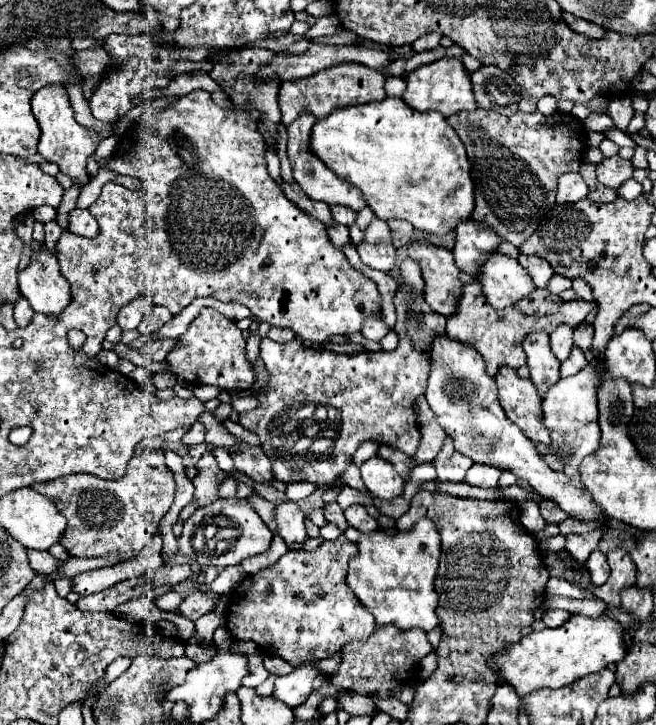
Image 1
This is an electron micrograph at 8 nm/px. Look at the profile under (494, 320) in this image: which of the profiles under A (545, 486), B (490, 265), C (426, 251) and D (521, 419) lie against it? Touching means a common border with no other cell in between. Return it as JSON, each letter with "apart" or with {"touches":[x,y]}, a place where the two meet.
{"A":{"touches":[475,349]},"B":{"touches":[487,300]},"C":{"touches":[460,299]},"D":{"touches":[505,366]}}

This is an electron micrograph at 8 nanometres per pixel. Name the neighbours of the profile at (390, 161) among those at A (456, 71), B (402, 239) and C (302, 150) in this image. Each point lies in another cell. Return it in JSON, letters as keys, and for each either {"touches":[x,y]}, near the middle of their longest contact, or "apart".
{"A":{"touches":[423,110]},"B":{"touches":[404,220]},"C":{"touches":[333,170]}}

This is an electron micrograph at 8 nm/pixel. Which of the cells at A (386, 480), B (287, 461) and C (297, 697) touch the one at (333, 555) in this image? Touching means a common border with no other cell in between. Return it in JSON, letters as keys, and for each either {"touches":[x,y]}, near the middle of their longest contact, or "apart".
{"A":"apart","B":"apart","C":{"touches":[304,663]}}

